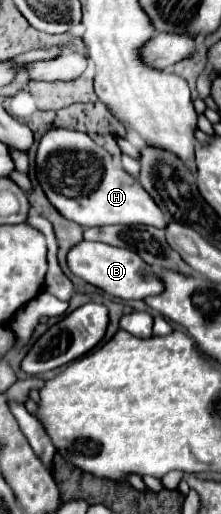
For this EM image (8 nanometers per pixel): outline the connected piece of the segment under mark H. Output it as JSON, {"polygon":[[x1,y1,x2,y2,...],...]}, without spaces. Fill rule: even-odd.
{"polygon":[[70,129,48,131,40,141,36,163,38,181,46,197,66,219,84,227,152,225,166,229,164,213,158,209,154,199,118,165,118,161,110,157,108,151,98,147,86,133],[88,183,96,183,96,187,84,195]]}

